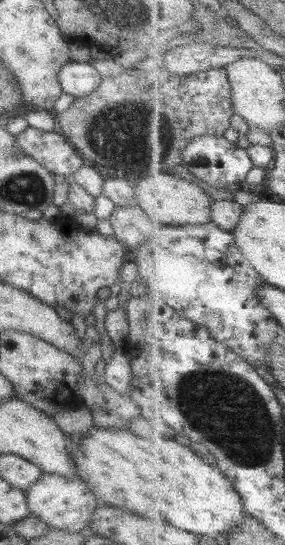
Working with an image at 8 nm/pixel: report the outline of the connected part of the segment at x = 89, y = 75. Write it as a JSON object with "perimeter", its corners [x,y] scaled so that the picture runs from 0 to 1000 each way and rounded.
{"perimeter":[[[242,112],[214,125],[200,136],[218,171],[239,171],[256,178],[291,178],[340,163],[354,141],[312,114],[277,116]]]}

